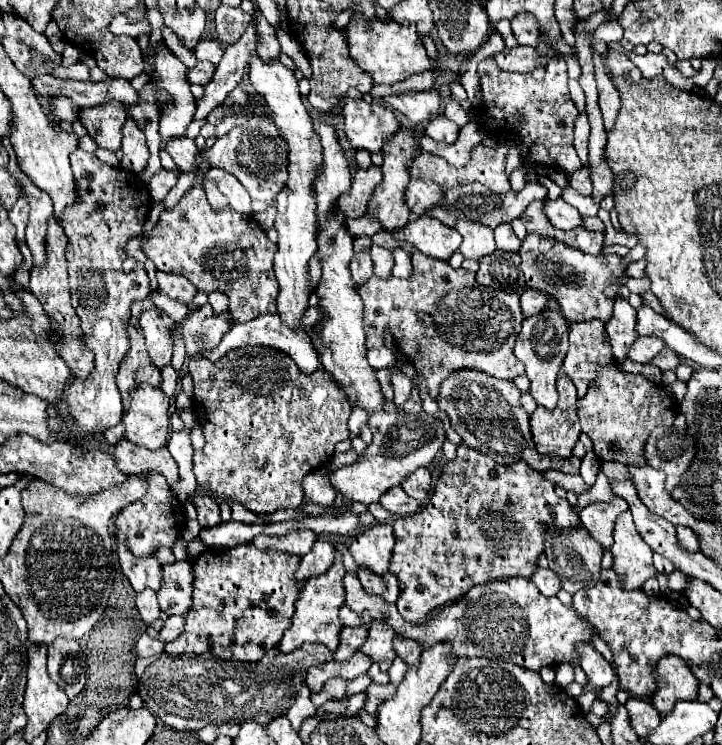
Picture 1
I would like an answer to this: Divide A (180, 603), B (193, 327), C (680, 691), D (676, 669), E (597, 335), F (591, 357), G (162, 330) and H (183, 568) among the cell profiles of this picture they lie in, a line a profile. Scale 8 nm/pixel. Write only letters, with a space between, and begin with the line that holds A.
A H
B
C D
E F
G

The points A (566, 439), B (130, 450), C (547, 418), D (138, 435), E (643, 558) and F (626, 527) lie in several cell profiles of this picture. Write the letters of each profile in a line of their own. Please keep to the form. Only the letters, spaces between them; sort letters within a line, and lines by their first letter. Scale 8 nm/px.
A C
B
D
E F

